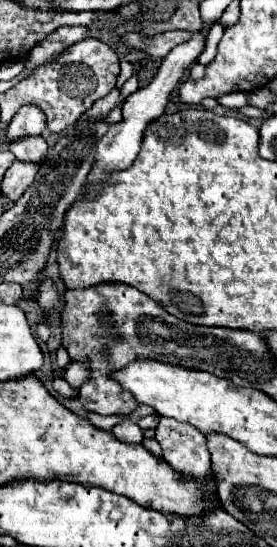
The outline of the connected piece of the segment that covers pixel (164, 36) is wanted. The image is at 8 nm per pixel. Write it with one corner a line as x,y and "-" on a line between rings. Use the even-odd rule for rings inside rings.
166,31
166,33
160,33
156,37
140,37
138,33
126,33
122,39
128,47
144,49
146,53
162,59
170,53
170,49
188,41
188,37
190,37
188,31

